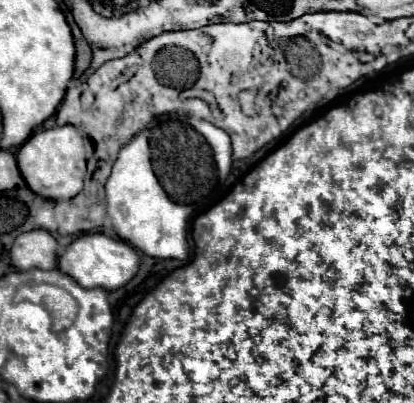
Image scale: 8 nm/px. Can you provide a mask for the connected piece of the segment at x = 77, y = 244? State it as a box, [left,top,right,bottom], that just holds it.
[59,234,139,290]

